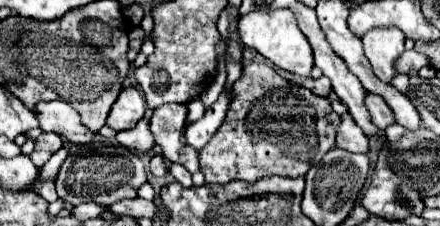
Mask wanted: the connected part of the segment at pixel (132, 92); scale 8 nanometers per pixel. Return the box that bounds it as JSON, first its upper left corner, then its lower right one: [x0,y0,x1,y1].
[107,87,145,131]

